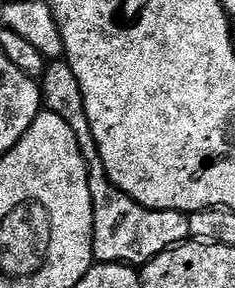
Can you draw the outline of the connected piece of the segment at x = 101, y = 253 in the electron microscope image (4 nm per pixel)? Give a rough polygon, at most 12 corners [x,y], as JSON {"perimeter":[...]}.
{"perimeter":[[65,59],[40,79],[86,160],[95,262],[141,267],[190,237],[187,214],[111,185]]}

